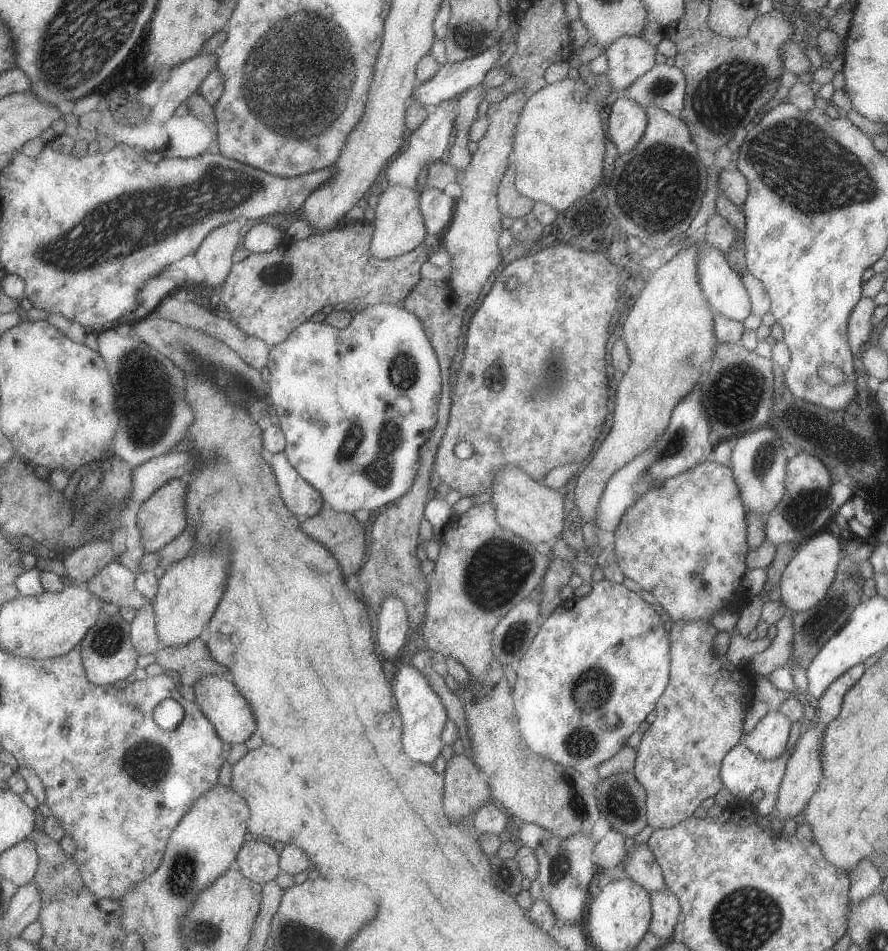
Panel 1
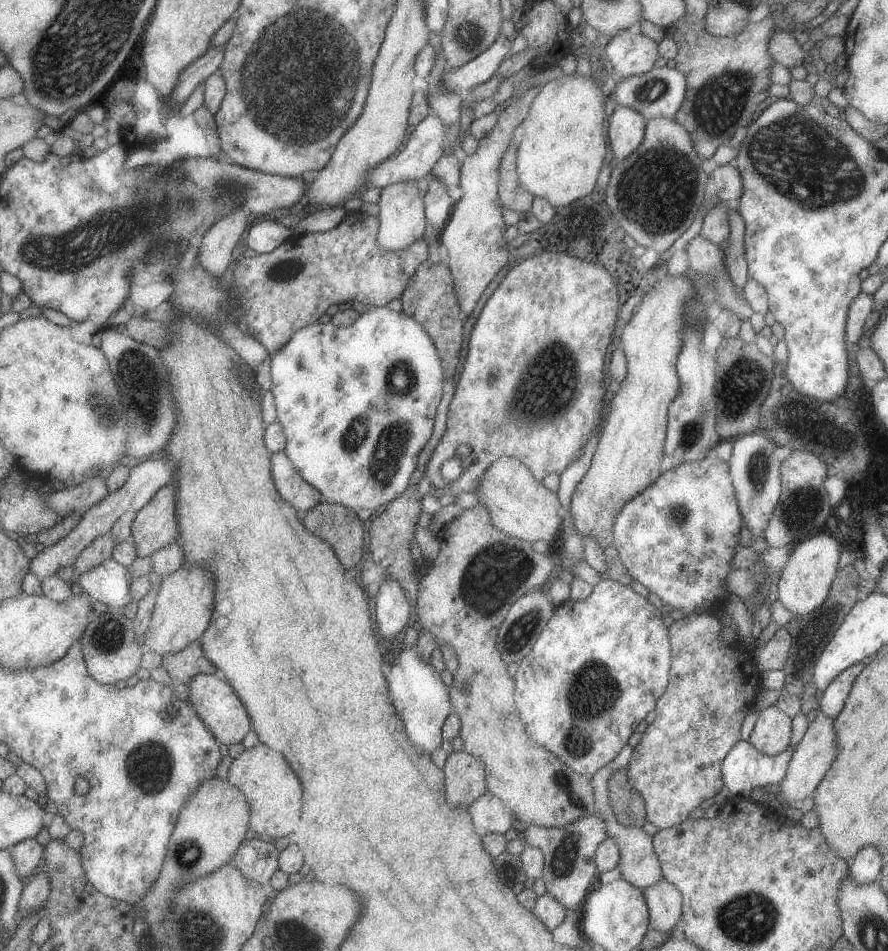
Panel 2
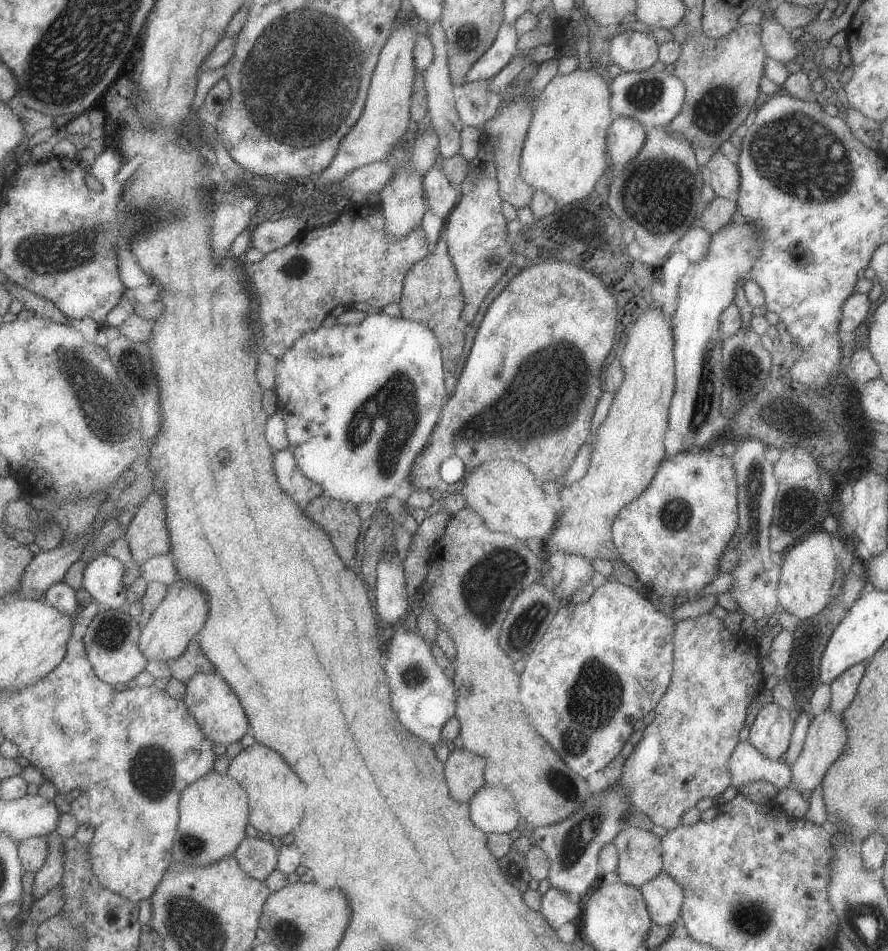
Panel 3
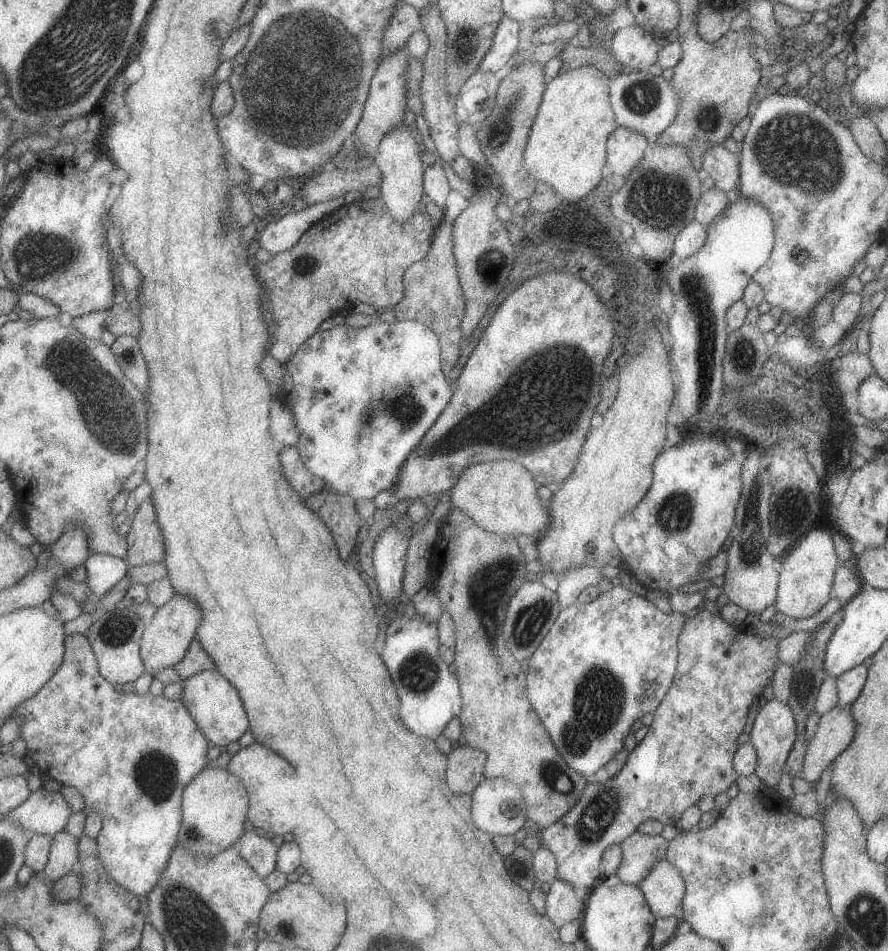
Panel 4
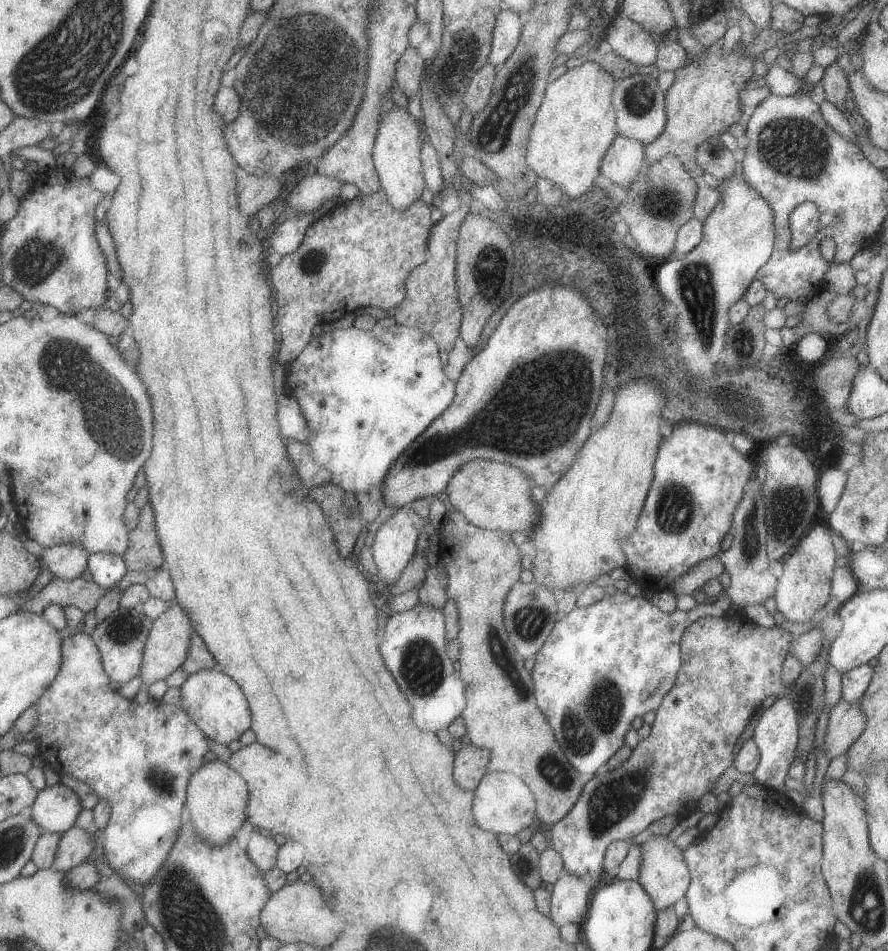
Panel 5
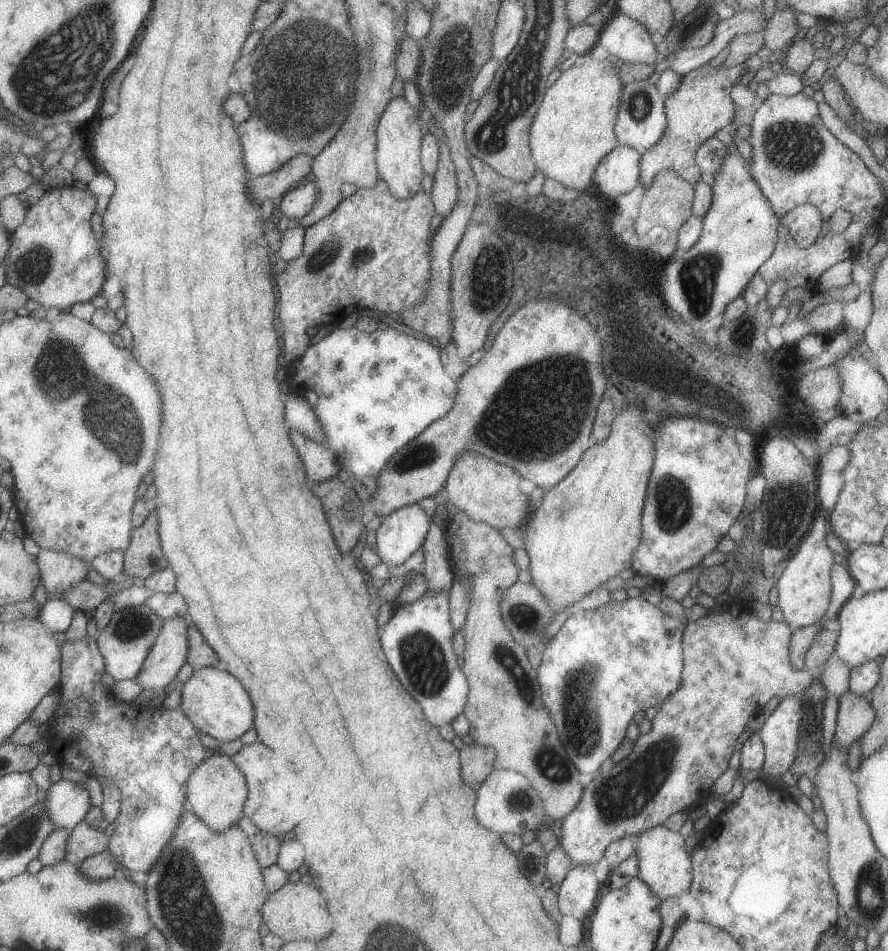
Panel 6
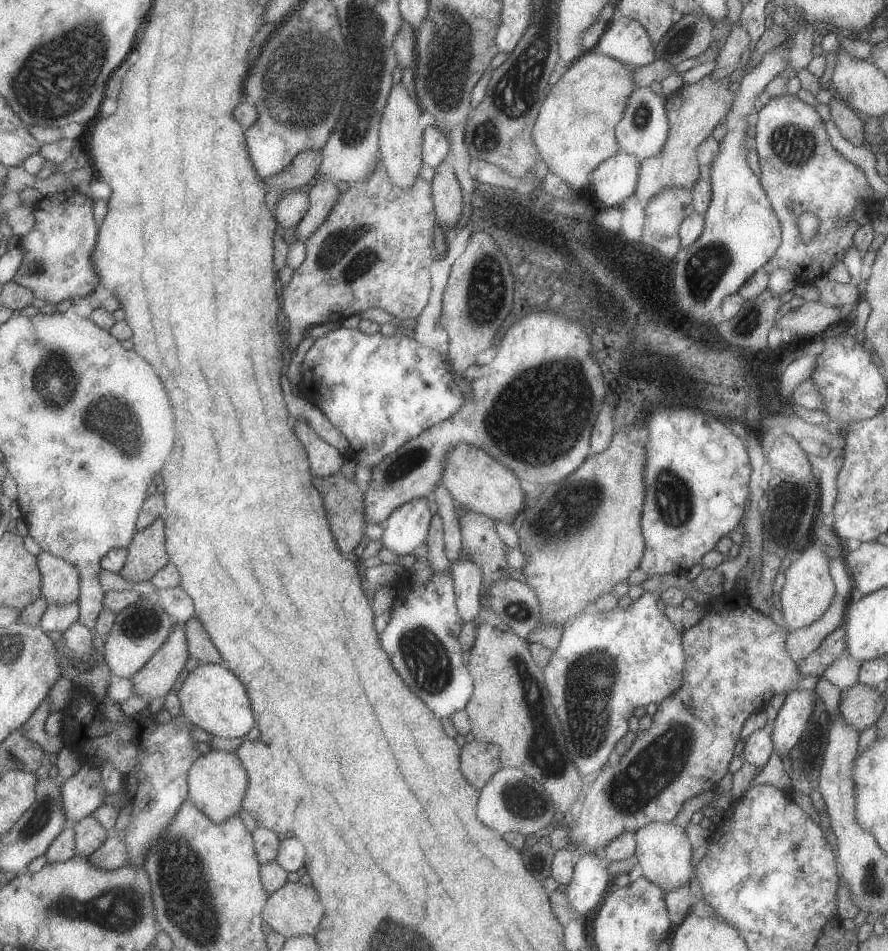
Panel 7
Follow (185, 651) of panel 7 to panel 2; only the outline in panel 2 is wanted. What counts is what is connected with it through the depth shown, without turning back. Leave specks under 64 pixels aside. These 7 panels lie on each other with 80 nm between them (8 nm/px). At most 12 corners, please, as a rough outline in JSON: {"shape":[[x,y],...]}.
{"shape":[[184,564],[164,577],[145,651],[176,654],[212,620],[215,577]]}

